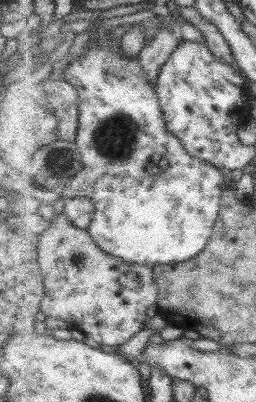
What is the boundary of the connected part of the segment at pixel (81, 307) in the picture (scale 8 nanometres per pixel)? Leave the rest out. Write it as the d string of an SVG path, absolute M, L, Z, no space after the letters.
M60 209L51 226L43 227L39 234L40 265L48 294L41 304L41 319L45 325L67 324L73 330L88 334L94 344L114 347L124 345L144 328L144 324L150 323L146 311L158 300L154 267L130 263L104 251L88 230L76 227Z

